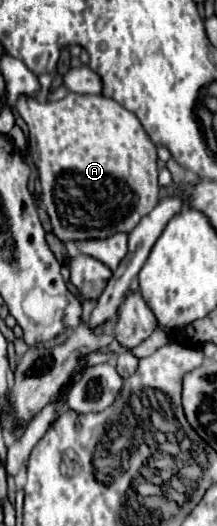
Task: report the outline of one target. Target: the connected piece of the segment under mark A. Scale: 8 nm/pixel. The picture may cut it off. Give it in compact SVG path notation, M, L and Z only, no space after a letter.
M66 94L60 102L40 104L32 96L20 96L16 112L30 130L30 154L40 172L44 204L52 220L54 234L62 240L106 238L114 232L132 232L134 226L158 204L156 146L146 136L140 120L118 102L104 96Z

